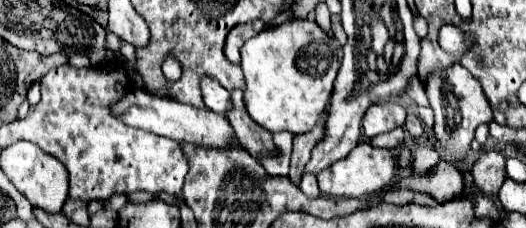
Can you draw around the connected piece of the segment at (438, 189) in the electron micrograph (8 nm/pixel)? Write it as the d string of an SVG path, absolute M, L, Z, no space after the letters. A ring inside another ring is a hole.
M452 163L440 165L440 169L436 169L436 173L432 173L432 177L428 177L428 181L416 181L416 185L408 185L408 177L404 177L392 189L398 189L398 187L430 193L436 201L446 201L448 197L456 197L464 191L462 175Z

